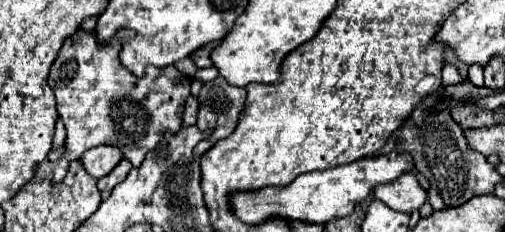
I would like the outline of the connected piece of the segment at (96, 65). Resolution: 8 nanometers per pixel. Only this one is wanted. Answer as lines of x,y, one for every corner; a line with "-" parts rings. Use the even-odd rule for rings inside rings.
119,29
115,39
110,43
98,43
94,33
76,31
70,39
64,41
56,61
52,63
48,83
54,89
56,95
56,107
58,115
64,121
66,127
66,149
62,159
54,167
54,183
60,183
68,171
70,161
76,161
82,157
84,151
96,147
96,145
112,145
118,147
124,157
134,165
140,167
146,153
152,151
158,141
162,143
162,135
166,129
178,131
182,127
182,115
184,115
184,103
190,95
190,77
182,75
174,65
168,67
148,67
146,75
142,79
134,77
130,71
126,71
118,59
118,40
134,37
131,29

